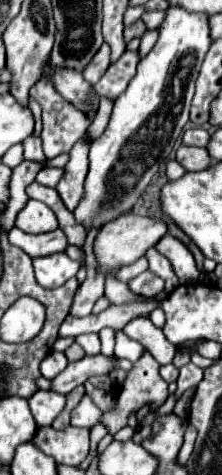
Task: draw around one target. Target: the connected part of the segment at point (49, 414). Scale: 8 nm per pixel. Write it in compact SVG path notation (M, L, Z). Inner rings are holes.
M36 391L28 399L28 403L34 415L34 421L38 423L38 427L42 427L42 425L52 425L52 421L64 409L66 397L60 393L52 393L52 391Z

